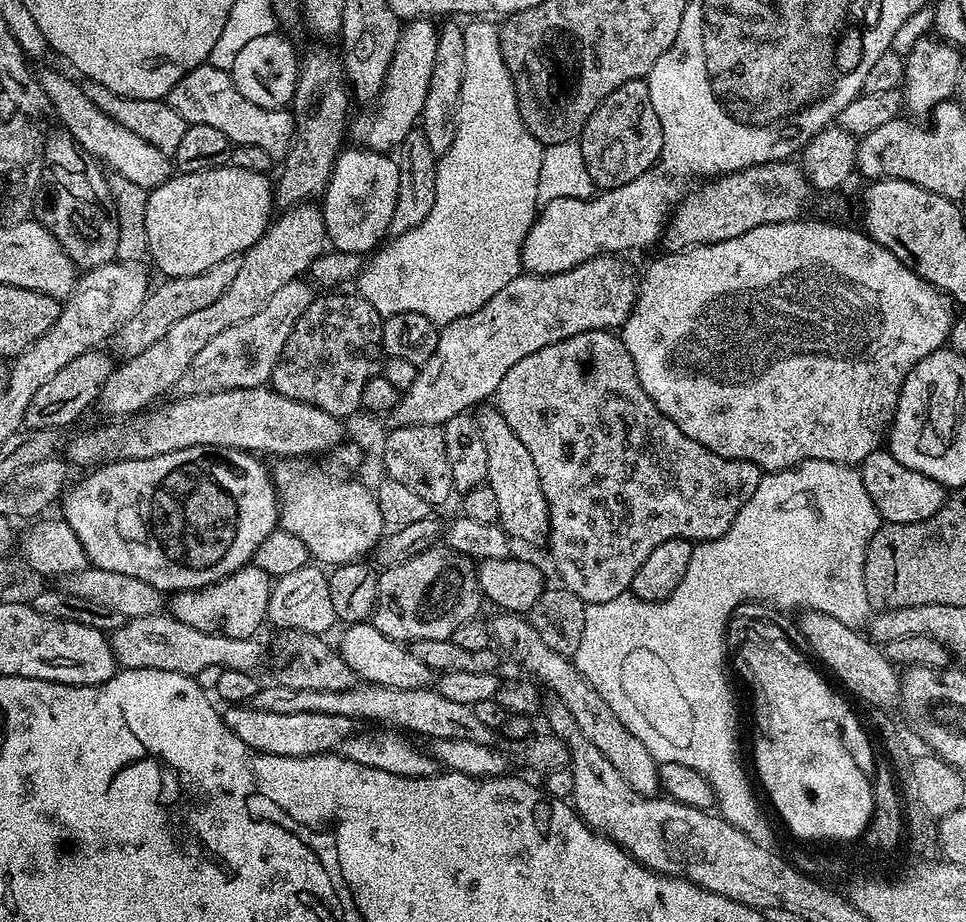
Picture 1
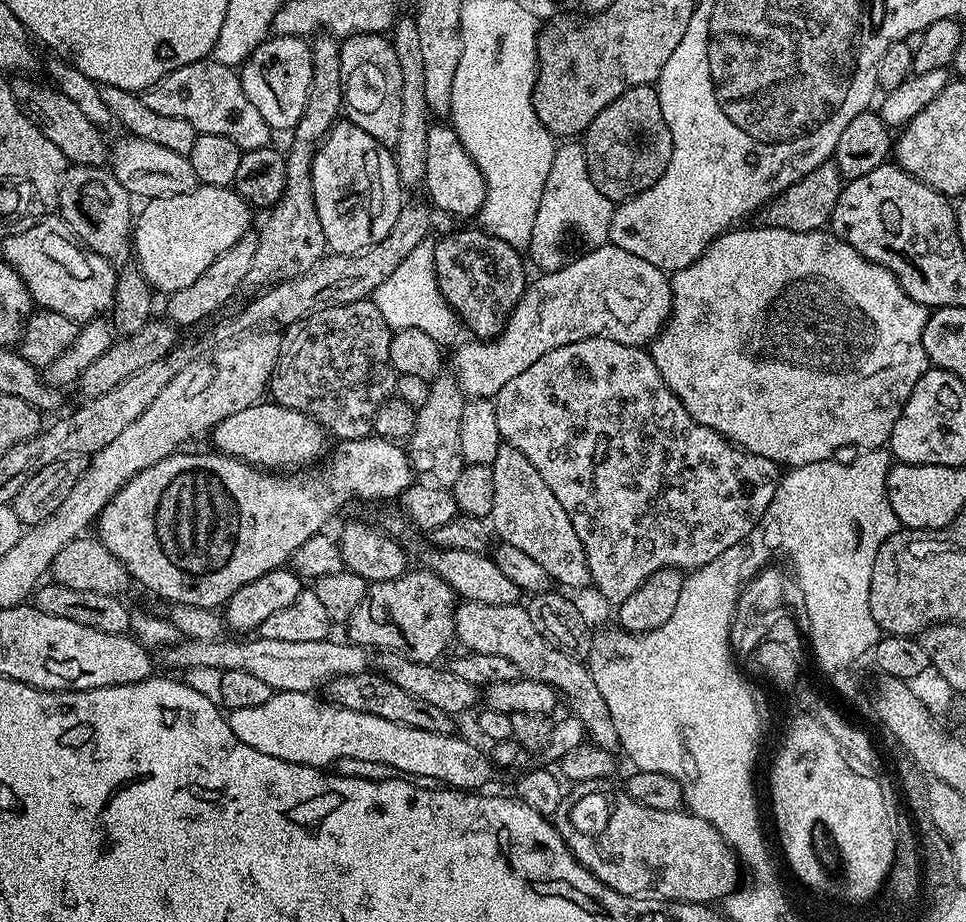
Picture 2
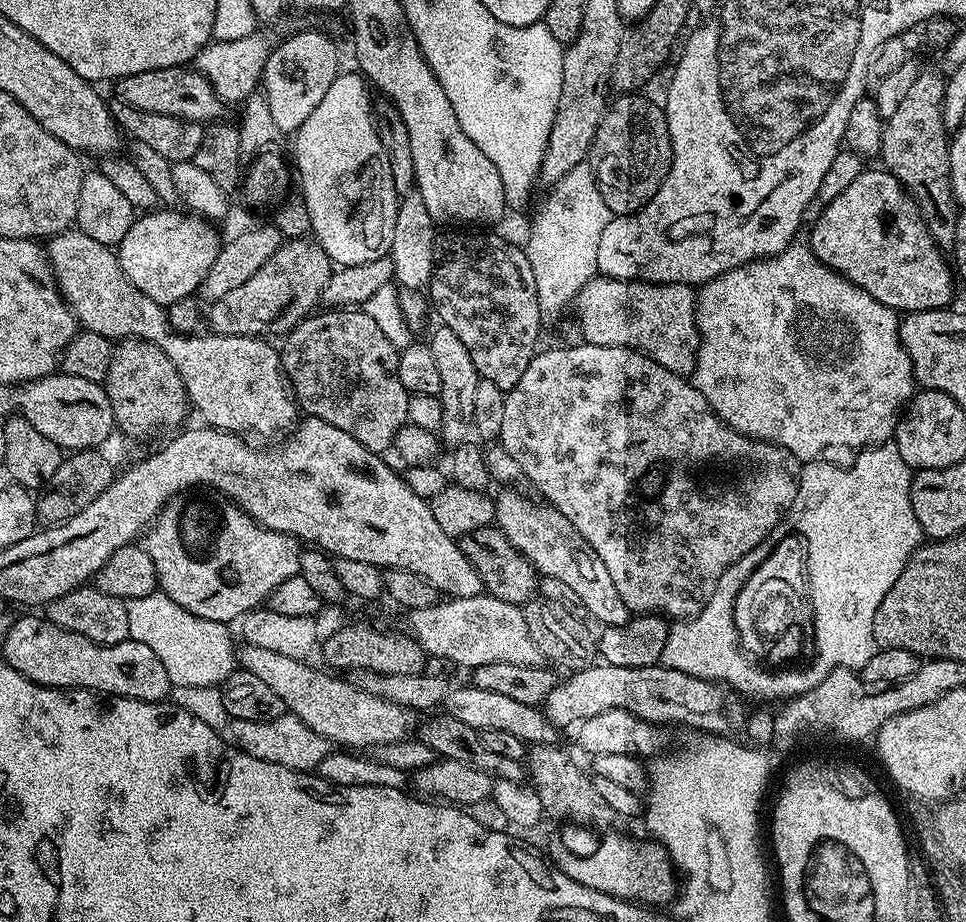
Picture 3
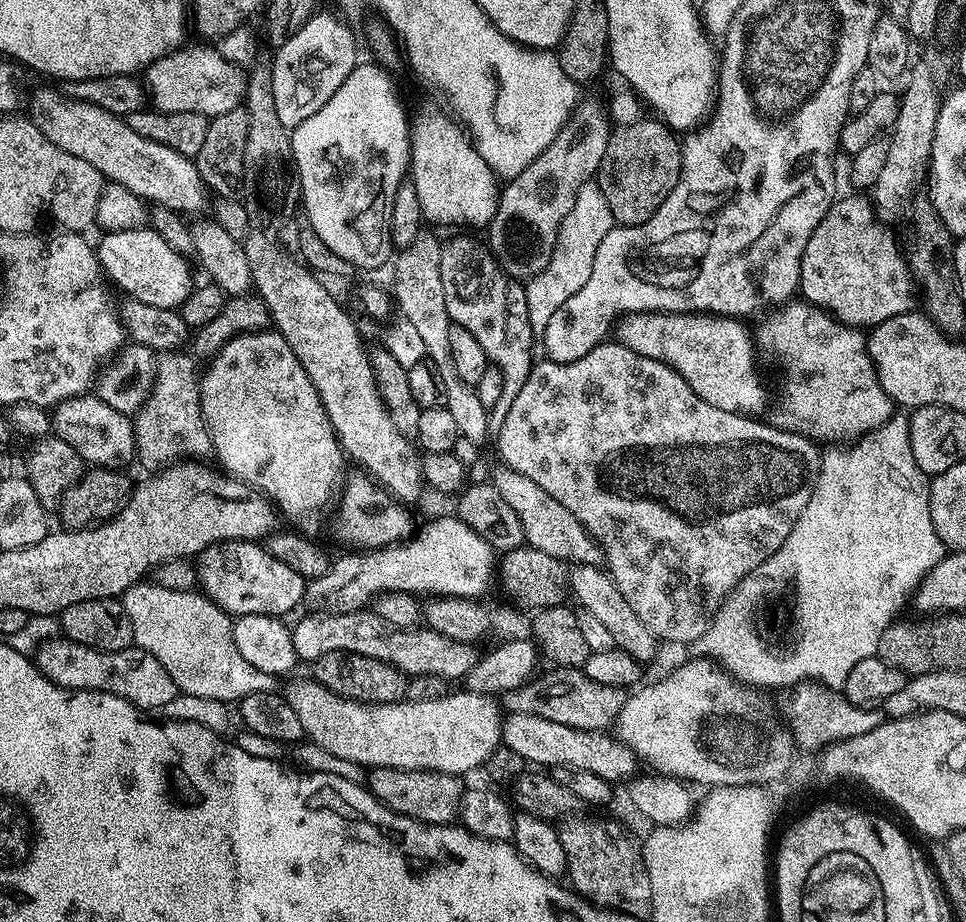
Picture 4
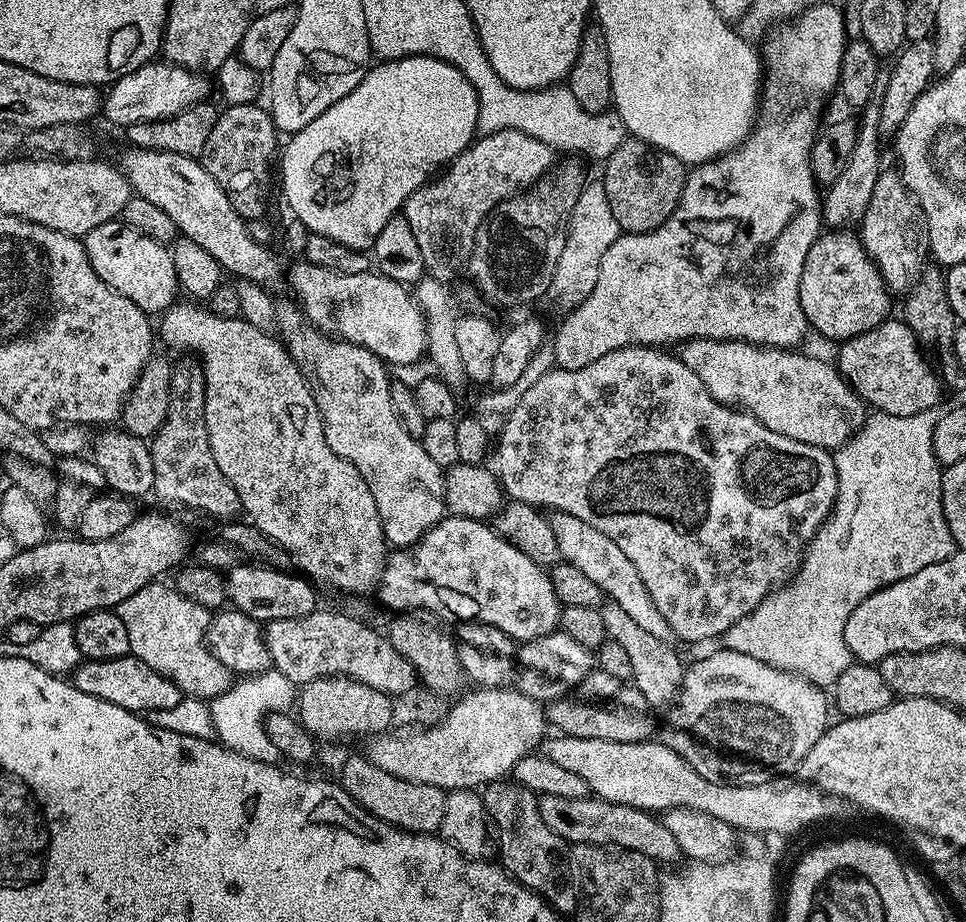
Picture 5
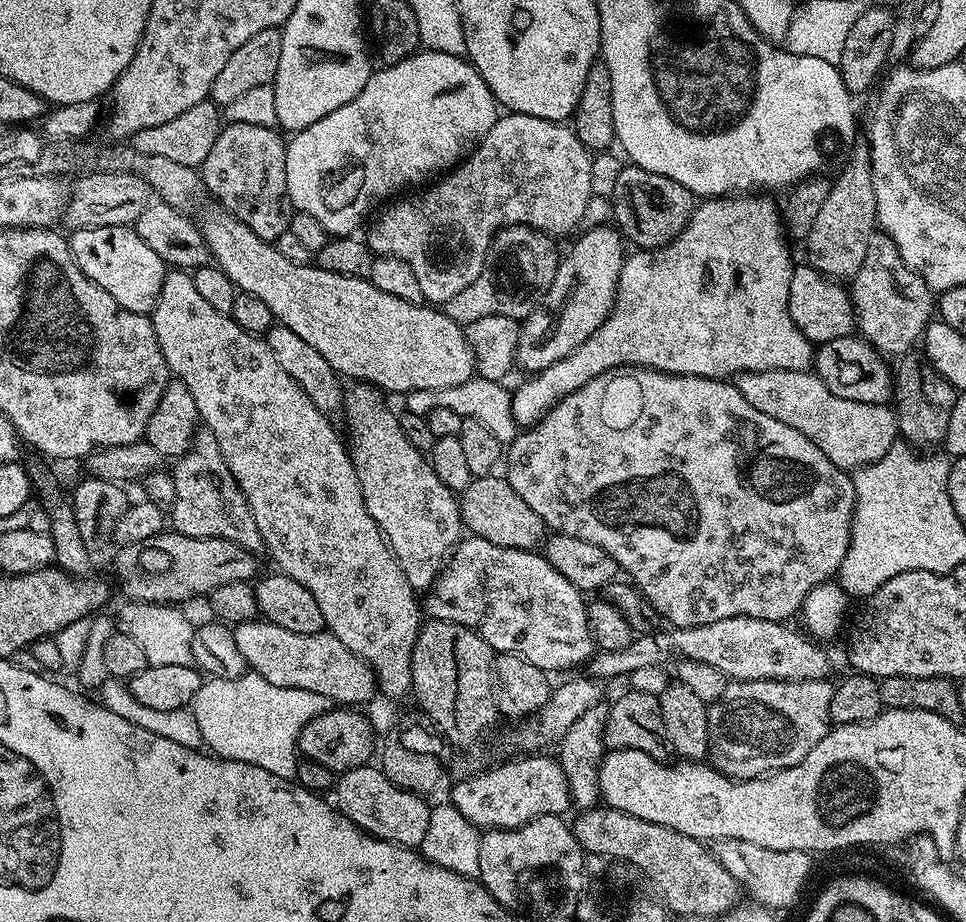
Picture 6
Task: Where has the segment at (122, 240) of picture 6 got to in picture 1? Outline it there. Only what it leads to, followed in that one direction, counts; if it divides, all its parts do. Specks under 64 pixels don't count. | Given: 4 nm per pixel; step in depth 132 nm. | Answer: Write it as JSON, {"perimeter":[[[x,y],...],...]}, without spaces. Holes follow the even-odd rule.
{"perimeter":[[[221,166],[211,168],[210,170],[202,170],[201,172],[181,172],[173,174],[168,180],[162,182],[158,187],[151,189],[146,202],[146,235],[150,237],[148,243],[148,254],[151,263],[156,263],[158,267],[164,271],[165,277],[174,276],[193,276],[194,274],[202,274],[202,270],[210,270],[210,266],[214,266],[218,262],[222,262],[222,258],[230,258],[231,256],[240,256],[253,248],[258,242],[258,238],[267,230],[270,221],[274,216],[274,184],[271,179],[263,172],[255,172],[254,170],[233,168],[231,166]]]}

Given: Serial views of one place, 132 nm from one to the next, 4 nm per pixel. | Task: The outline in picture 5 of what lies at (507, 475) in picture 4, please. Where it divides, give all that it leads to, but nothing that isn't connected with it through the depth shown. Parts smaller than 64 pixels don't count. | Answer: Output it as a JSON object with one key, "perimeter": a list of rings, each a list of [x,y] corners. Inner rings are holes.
{"perimeter":[[[553,511],[550,519],[554,538],[558,538],[558,548],[563,563],[578,566],[578,570],[582,570],[582,574],[586,574],[586,578],[590,578],[590,582],[594,582],[611,603],[622,606],[622,610],[626,610],[626,614],[630,614],[630,618],[634,618],[638,626],[654,634],[654,638],[667,641],[673,639],[670,622],[666,622],[658,606],[654,606],[654,598],[650,598],[646,582],[642,582],[638,570],[634,570],[634,562],[626,558],[626,553],[619,548],[618,542],[606,538],[602,530],[594,530],[590,522],[582,522],[582,518],[574,518],[572,514]]]}

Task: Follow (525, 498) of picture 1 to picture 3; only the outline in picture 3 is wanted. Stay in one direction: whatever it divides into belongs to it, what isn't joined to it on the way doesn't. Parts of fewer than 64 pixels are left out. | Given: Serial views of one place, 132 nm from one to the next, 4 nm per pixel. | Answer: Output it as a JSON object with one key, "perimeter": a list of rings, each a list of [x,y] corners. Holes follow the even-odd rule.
{"perimeter":[[[504,490],[500,497],[495,497],[495,527],[506,534],[508,541],[534,565],[541,577],[556,578],[569,586],[591,619],[596,619],[600,626],[622,626],[630,618],[628,607],[622,602],[602,558],[594,554],[590,542],[586,542],[586,538],[582,538],[582,534],[578,534],[571,522],[551,504],[534,504],[520,493],[508,491],[512,490]]]}

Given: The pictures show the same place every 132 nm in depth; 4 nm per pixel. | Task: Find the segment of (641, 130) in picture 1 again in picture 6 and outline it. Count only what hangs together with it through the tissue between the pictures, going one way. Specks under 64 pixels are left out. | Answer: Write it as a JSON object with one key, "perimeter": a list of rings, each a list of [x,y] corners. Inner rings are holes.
{"perimeter":[[[629,163],[616,176],[610,195],[610,216],[621,237],[629,245],[640,250],[666,246],[688,225],[694,207],[694,197],[682,182],[654,174],[654,170],[642,170],[637,164]]]}

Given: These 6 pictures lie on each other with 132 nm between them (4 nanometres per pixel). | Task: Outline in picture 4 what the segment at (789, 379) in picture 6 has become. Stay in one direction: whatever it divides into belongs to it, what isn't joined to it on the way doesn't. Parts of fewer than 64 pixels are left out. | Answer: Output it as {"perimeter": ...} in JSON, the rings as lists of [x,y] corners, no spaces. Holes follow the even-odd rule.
{"perimeter":[[[629,312],[627,316],[620,317],[614,336],[622,346],[634,350],[634,354],[642,354],[670,366],[688,383],[690,390],[694,390],[698,398],[710,402],[710,406],[741,414],[756,414],[764,404],[764,388],[756,373],[753,333],[747,332],[740,324],[743,323],[737,317],[716,316],[713,312]]]}

